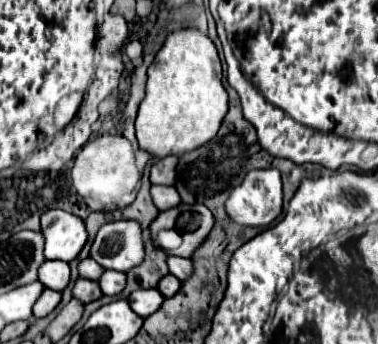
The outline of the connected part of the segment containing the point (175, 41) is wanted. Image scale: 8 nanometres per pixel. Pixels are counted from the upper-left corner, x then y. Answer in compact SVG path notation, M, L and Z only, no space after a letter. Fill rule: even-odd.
M180 29L166 37L156 63L148 67L146 97L136 119L136 137L142 151L154 159L184 155L216 137L228 113L228 93L222 87L222 65L216 45L198 29Z

